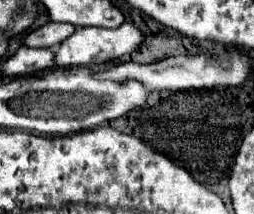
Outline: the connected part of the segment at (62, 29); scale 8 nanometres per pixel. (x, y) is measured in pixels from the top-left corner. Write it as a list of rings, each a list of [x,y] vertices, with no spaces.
[[[46,23],[40,29],[32,31],[24,43],[28,47],[56,47],[60,45],[60,41],[64,41],[64,37],[72,35],[76,31],[74,25],[64,25],[64,23]]]

